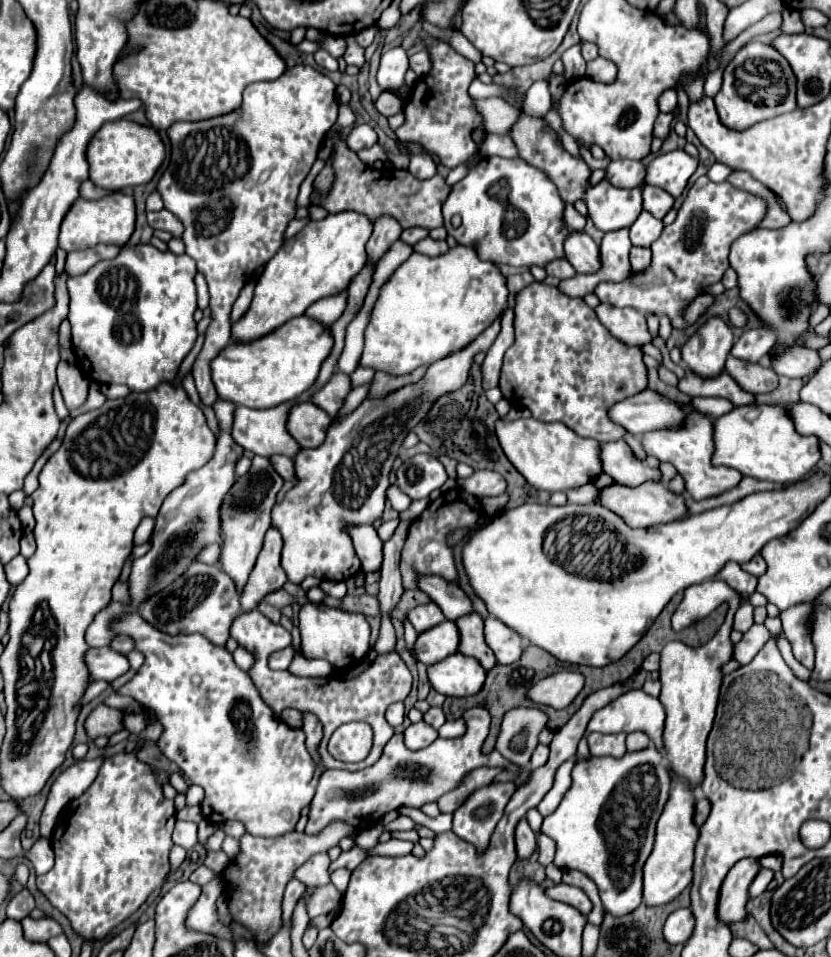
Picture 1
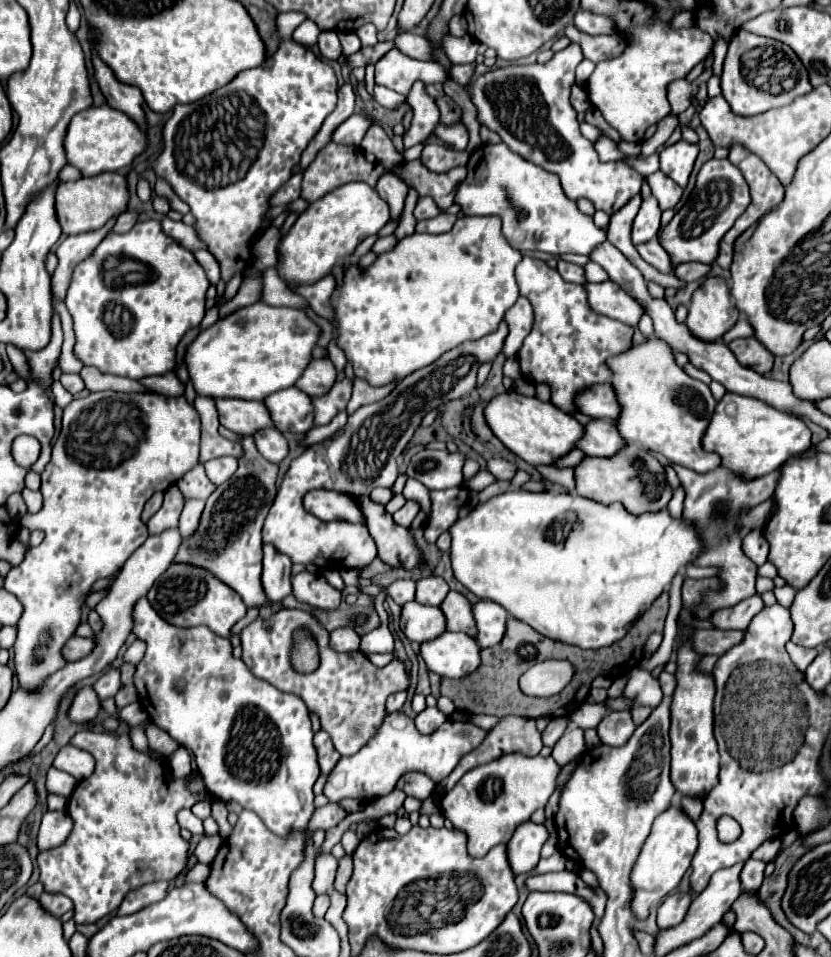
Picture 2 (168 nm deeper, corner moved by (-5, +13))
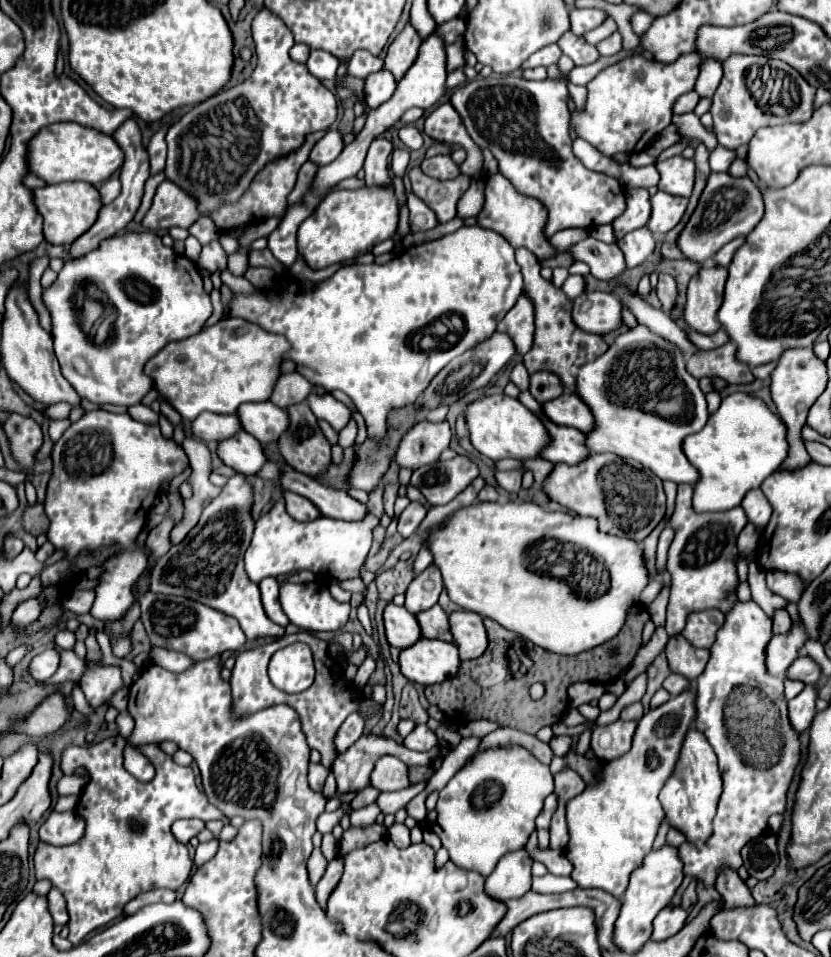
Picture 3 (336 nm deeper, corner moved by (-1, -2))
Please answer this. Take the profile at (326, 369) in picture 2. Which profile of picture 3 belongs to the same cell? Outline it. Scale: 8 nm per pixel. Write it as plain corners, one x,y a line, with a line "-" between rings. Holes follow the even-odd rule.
282,372
274,384
270,402
280,408
288,408
290,404
304,402
310,390
312,390
310,382
298,376
298,372

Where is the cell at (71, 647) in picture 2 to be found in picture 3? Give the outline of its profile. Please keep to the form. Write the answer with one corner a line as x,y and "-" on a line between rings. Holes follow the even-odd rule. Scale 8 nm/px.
44,650
42,654
34,656
32,662
28,664
28,674
34,678
34,680
48,680
56,670
58,670
58,654
54,650

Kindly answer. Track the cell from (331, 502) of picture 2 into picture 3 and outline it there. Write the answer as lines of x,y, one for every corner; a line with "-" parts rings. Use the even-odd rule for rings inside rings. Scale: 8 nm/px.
284,492
284,500
288,514
298,522
310,522
320,516
320,510
304,496
298,496
294,492

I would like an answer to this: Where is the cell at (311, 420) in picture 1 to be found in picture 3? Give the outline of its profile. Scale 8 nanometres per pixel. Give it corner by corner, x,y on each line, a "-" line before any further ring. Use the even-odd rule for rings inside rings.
268,400
242,404
236,416
242,420
242,430
252,434
262,446
278,440
278,436
288,428
288,414

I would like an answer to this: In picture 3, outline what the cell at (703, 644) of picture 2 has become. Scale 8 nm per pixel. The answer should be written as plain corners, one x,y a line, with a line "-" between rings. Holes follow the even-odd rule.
674,636
666,644
666,656
670,672
684,676
686,680
694,682
698,674
704,670
710,652
702,648
694,648
684,636

